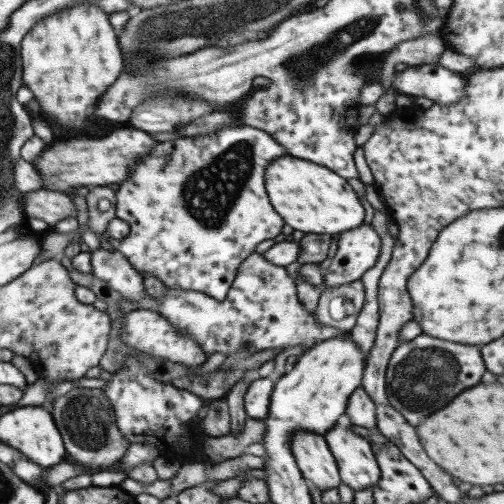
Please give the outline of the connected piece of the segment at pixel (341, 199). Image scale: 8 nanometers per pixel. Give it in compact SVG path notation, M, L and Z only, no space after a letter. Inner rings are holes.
M281 156L265 168L265 190L273 210L283 218L287 226L301 232L337 234L363 223L363 207L355 198L347 182L327 168L299 160L293 156Z

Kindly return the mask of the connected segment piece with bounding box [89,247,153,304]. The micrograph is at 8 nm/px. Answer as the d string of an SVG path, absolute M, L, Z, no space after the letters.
M97 247L89 253L90 274L95 280L104 280L126 303L137 302L143 298L153 299L142 287L142 275L120 252Z

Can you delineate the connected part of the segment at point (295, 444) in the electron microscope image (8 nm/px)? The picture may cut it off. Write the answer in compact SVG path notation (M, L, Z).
M293 431L290 454L310 487L315 486L320 491L337 488L340 483L339 470L323 436L313 432Z

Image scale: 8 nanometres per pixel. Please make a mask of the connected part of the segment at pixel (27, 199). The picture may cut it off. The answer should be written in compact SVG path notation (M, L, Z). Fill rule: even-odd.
M38 189L29 194L23 194L23 210L26 218L42 220L49 227L53 227L57 222L67 216L75 216L76 208L67 198L65 193Z

